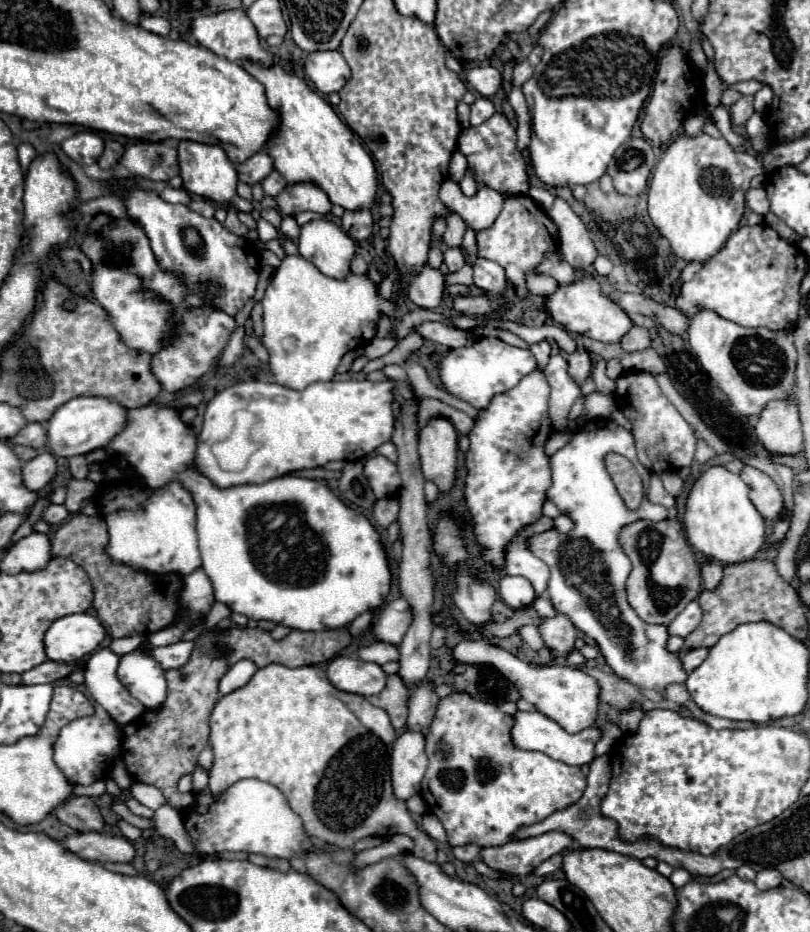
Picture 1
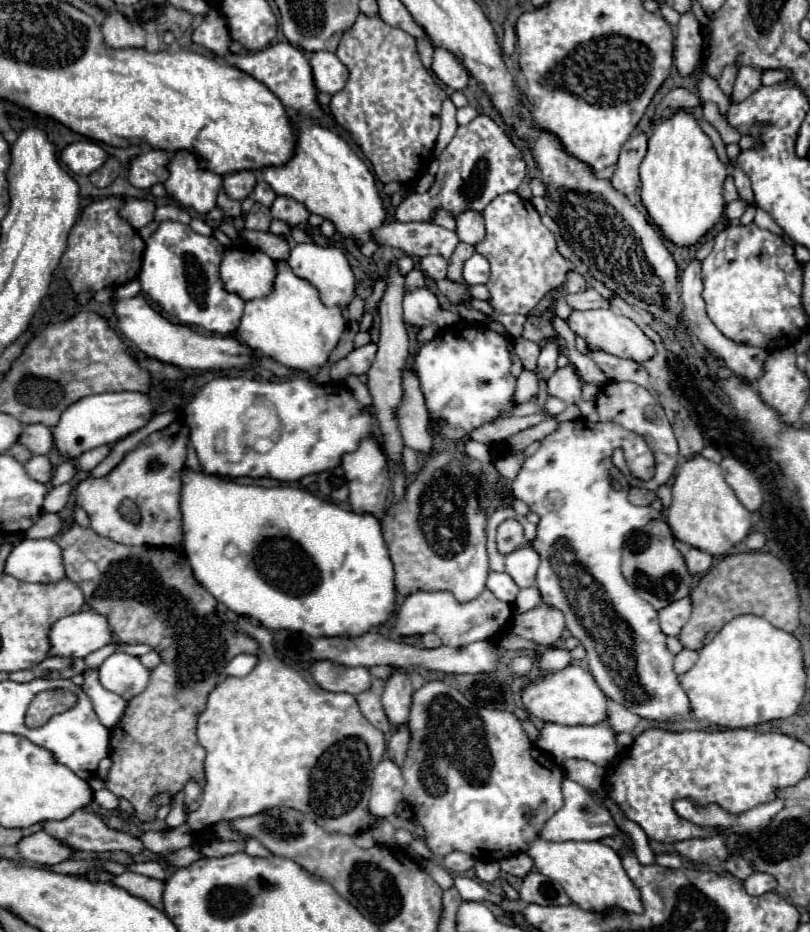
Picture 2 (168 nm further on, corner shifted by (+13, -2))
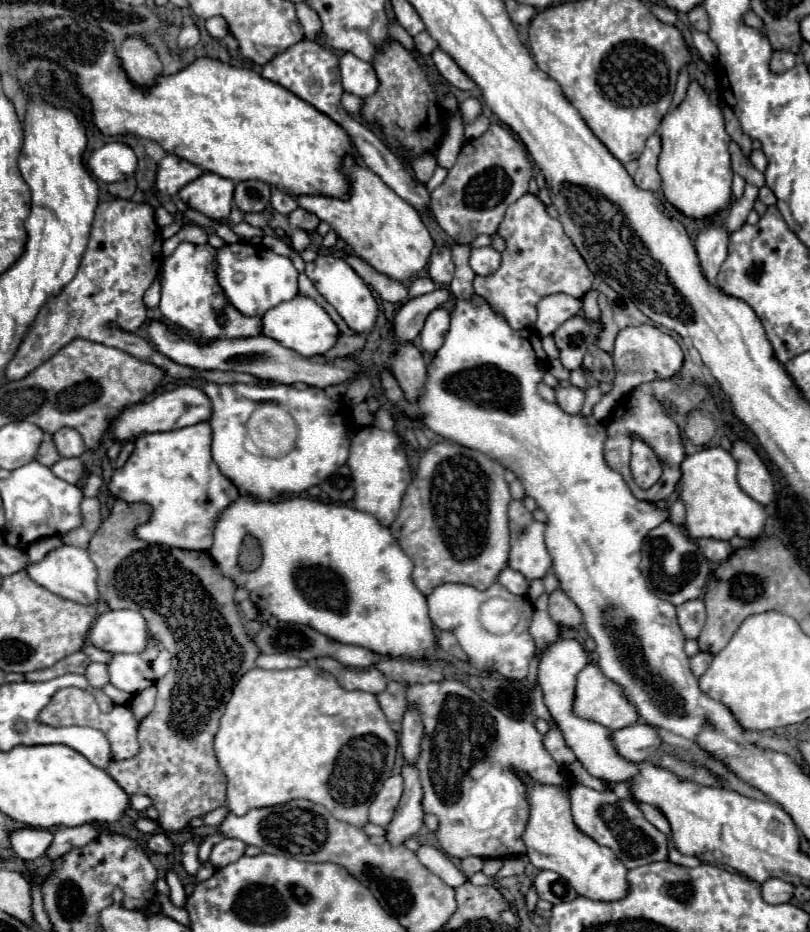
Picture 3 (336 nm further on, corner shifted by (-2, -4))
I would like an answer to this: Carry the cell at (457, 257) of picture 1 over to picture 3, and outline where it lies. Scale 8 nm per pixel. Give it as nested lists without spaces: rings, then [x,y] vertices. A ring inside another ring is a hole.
[[[436,247],[432,251],[432,259],[430,259],[428,271],[430,271],[430,277],[436,283],[450,285],[450,281],[454,279],[454,263],[452,263],[448,247]]]

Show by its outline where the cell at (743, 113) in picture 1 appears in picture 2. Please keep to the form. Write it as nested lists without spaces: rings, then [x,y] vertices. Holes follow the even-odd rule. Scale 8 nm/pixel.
[[[741,67],[737,81],[735,81],[735,89],[733,89],[733,101],[743,101],[753,91],[757,91],[761,87],[761,75],[763,73],[765,71],[757,69],[757,67]]]

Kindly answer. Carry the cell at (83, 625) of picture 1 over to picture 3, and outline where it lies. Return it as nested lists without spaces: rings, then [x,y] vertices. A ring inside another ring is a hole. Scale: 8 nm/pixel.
[[[106,611],[92,623],[86,641],[108,653],[140,653],[148,643],[148,631],[138,611]]]

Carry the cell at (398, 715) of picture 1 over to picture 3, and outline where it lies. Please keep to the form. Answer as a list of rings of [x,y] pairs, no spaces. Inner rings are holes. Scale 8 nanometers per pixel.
[[[390,681],[388,687],[382,693],[378,693],[376,697],[378,697],[378,703],[380,703],[390,727],[398,733],[402,715],[404,715],[406,705],[408,705],[408,701],[406,701],[406,685]]]

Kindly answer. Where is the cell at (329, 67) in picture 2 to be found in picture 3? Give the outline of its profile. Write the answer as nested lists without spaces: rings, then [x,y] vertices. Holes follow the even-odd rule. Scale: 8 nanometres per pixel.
[[[352,53],[340,57],[340,77],[346,93],[356,97],[368,97],[378,89],[378,79],[370,63],[356,59]]]

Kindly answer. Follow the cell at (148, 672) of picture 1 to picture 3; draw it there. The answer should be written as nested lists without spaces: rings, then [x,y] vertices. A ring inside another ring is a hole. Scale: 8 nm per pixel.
[[[114,655],[108,663],[110,683],[130,695],[138,695],[156,683],[156,675],[140,655]]]

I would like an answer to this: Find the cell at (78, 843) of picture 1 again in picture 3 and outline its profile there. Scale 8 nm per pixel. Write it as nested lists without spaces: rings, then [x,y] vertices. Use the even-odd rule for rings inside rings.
[[[20,829],[10,835],[14,853],[24,861],[34,861],[46,855],[48,847],[52,845],[52,833],[48,829]]]

